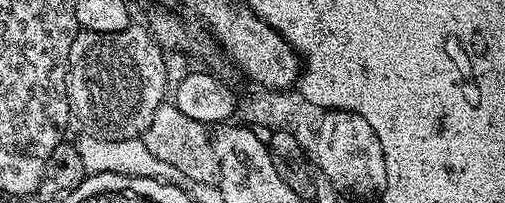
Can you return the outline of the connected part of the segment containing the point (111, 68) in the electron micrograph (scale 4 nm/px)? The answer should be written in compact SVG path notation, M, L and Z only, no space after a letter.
M132 26L113 34L80 30L69 50L67 63L67 101L71 103L72 113L112 140L140 139L149 122L153 122L157 106L165 103L166 96L163 95L166 92L168 95L167 59L164 49L146 27Z

